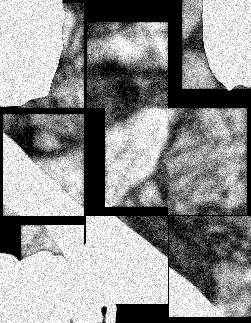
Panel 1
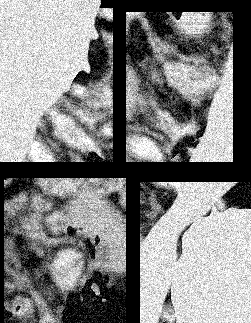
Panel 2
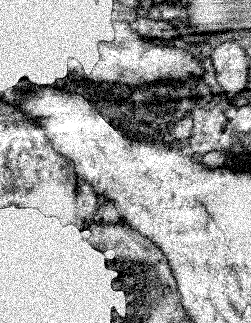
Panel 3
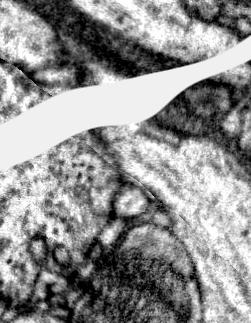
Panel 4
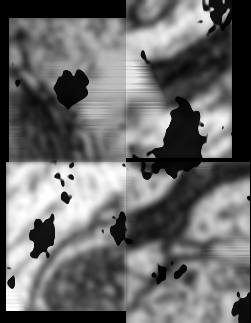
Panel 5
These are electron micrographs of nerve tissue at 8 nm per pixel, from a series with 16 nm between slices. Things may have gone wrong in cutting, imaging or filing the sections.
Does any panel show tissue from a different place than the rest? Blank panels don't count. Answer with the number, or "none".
2

